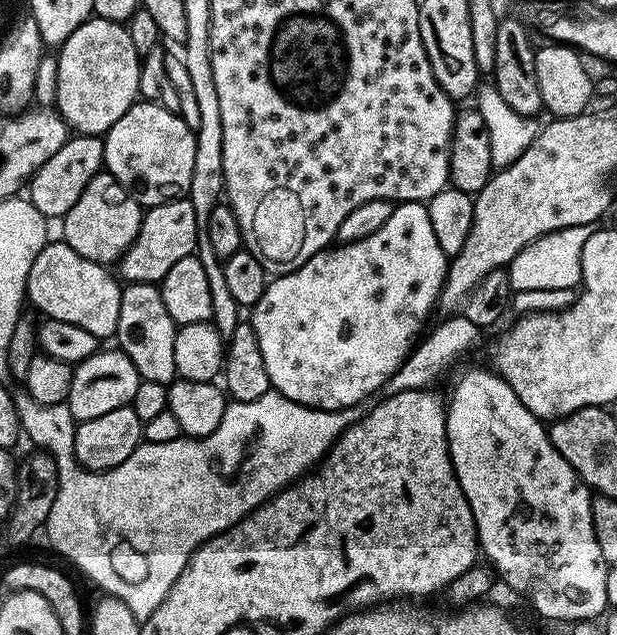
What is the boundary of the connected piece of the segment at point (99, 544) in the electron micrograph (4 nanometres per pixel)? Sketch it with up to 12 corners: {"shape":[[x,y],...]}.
{"shape":[[273,390],[210,436],[89,472],[69,403],[16,396],[56,462],[44,536],[139,618],[204,541],[364,412]]}

